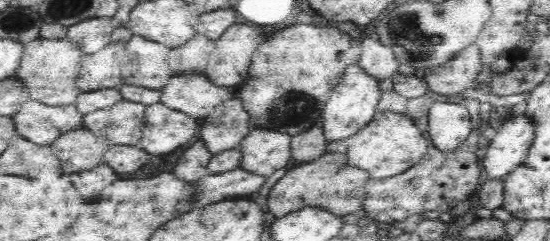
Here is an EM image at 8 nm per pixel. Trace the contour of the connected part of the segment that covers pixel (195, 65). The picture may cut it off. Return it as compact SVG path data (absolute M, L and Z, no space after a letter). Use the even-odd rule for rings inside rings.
M195 33L195 35L185 41L183 45L171 48L167 58L172 75L203 73L210 53L215 49L215 41L207 39L207 36Z

